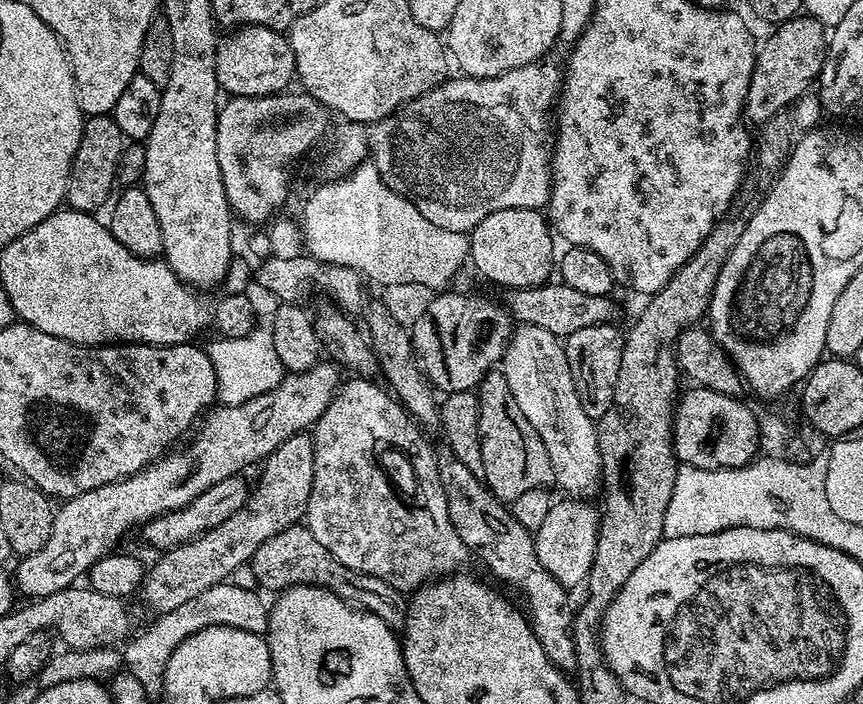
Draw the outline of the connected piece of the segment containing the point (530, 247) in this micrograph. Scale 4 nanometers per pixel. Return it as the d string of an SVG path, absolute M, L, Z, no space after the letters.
M511 208L510 210L494 210L494 214L486 214L486 218L482 218L482 222L478 222L478 226L473 228L470 233L468 242L468 254L470 257L470 264L473 264L478 271L484 276L489 276L494 283L500 284L501 289L505 288L529 288L530 286L538 286L545 283L549 279L548 276L553 275L554 272L554 256L552 260L552 236L554 240L554 232L550 227L549 221L546 219L545 213L539 208Z

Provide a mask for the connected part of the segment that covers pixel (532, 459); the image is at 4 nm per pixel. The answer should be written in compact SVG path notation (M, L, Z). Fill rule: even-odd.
M503 371L487 372L480 379L478 399L478 434L484 471L482 479L489 490L500 500L510 502L518 498L518 494L526 494L526 490L551 485L550 454L546 454L546 446L542 446L538 430L530 426L518 402L514 402L514 394L510 394L510 382L506 382Z

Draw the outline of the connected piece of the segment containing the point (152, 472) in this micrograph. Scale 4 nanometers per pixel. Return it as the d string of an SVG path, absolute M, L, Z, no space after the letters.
M321 362L305 372L285 374L274 390L244 404L213 407L199 421L185 448L173 447L133 476L63 501L55 509L54 526L50 526L46 546L23 557L20 565L14 568L14 583L19 595L39 598L73 587L79 581L76 579L79 576L81 579L105 550L119 545L116 543L120 536L126 535L131 528L139 529L149 520L194 502L194 498L210 490L214 482L243 473L243 468L251 464L259 465L271 452L278 450L286 438L308 432L336 397L342 383L339 371L335 363Z

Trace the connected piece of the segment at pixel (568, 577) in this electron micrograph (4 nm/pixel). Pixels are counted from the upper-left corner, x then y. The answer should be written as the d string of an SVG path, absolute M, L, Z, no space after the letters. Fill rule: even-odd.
M584 498L557 499L552 505L550 514L546 514L542 526L534 533L538 562L562 585L572 590L575 584L583 585L590 574L590 566L594 562L594 550L598 542L598 526L600 517L597 509L591 508Z

